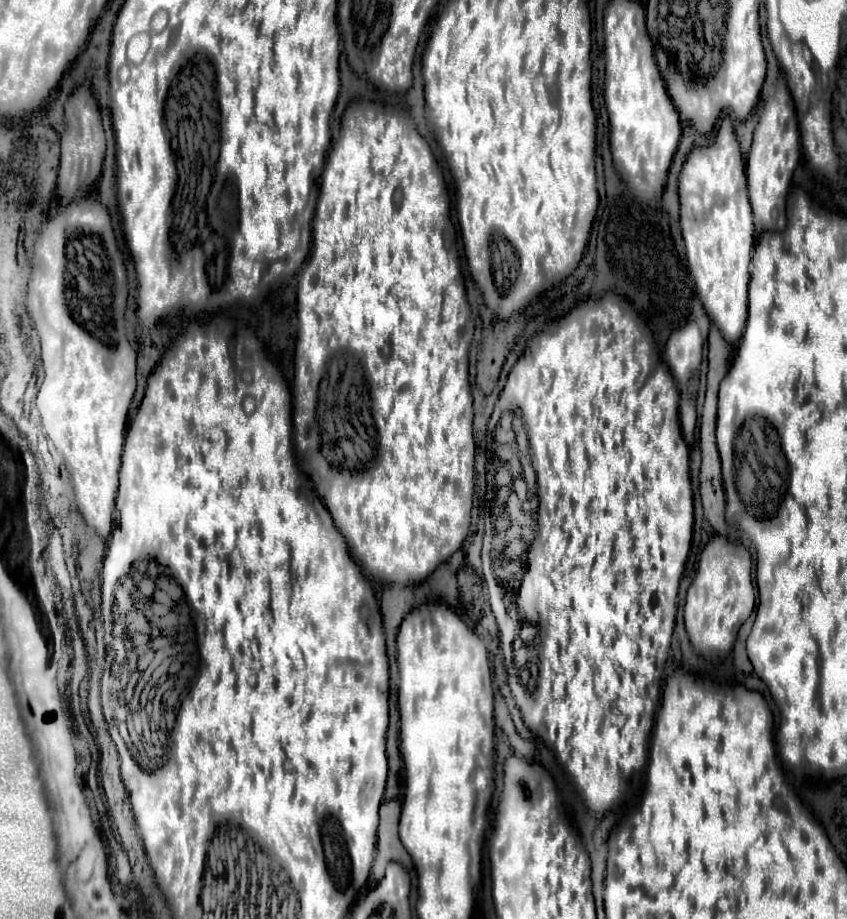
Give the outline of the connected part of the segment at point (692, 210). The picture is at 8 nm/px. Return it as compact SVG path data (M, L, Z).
M723 118L715 144L697 146L687 156L679 176L679 204L681 204L681 230L687 250L687 262L691 276L695 280L695 288L699 292L699 300L703 302L703 308L711 318L711 322L721 330L725 342L737 344L743 336L747 320L747 284L749 284L751 254L755 246L755 226L747 196L745 162L741 158L741 148L733 134L729 118Z

